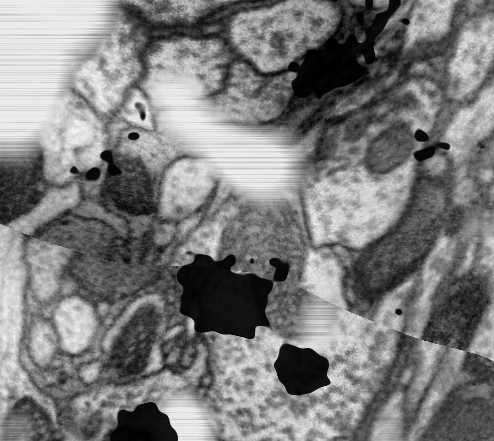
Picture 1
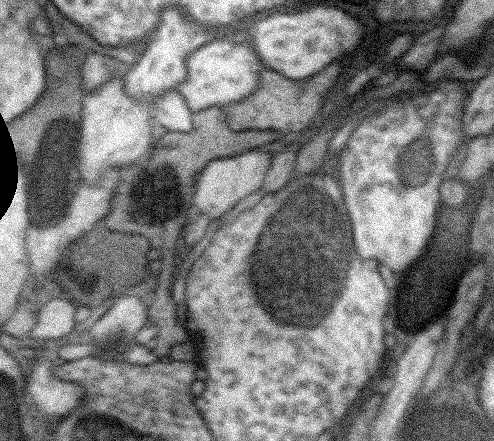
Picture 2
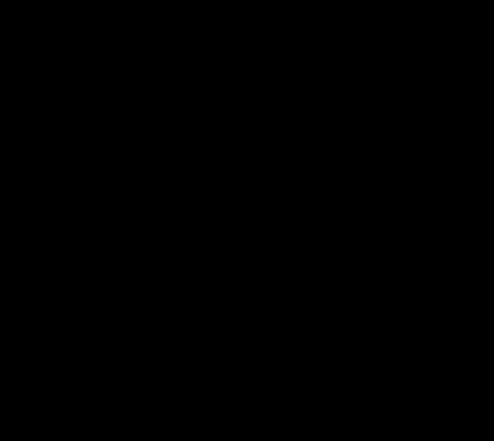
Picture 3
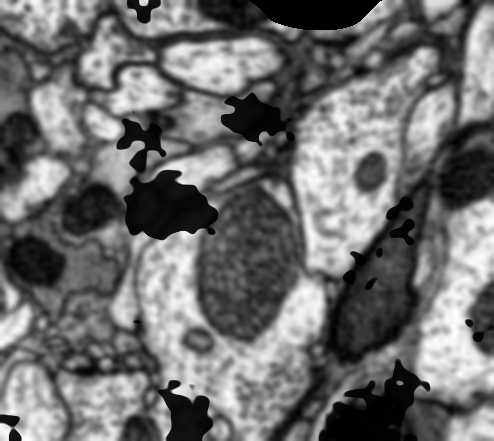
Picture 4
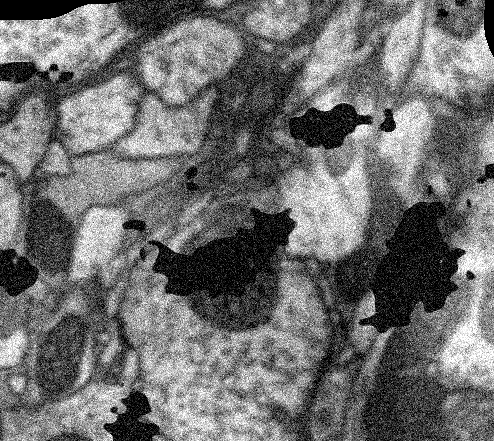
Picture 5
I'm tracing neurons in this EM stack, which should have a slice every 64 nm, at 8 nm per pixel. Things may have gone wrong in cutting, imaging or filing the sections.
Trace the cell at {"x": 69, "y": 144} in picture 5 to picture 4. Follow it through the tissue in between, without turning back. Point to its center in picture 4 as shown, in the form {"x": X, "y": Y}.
{"x": 144, "y": 88}

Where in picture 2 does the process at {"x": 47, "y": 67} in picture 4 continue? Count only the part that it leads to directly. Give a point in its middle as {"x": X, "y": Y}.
{"x": 97, "y": 69}

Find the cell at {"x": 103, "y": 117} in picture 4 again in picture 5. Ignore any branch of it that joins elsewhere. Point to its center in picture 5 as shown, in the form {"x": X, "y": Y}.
{"x": 57, "y": 162}

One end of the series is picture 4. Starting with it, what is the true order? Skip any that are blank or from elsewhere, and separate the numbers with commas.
4, 2, 1, 5

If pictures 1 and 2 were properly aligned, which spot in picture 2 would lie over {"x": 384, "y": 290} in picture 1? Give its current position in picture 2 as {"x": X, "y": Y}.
{"x": 420, "y": 321}

